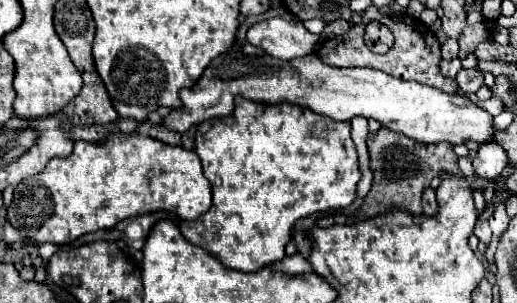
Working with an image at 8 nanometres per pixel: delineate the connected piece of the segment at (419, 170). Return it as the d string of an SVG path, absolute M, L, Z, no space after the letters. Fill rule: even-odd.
M380 127L376 133L368 133L368 151L370 151L370 169L374 173L372 189L370 189L370 201L362 203L362 211L366 213L364 219L380 215L386 209L398 207L406 209L414 215L422 213L420 197L422 191L430 185L430 181L440 173L446 171L456 177L464 177L458 169L458 157L452 151L450 143L436 143L436 145L424 145L416 143L414 139L408 139L406 135L388 131L386 127Z

